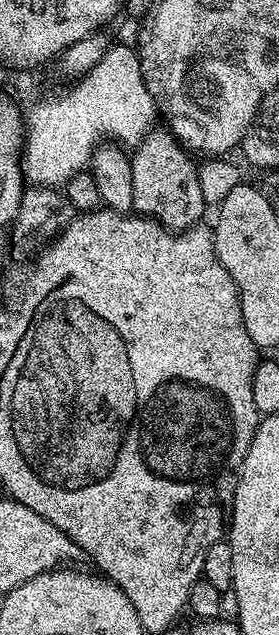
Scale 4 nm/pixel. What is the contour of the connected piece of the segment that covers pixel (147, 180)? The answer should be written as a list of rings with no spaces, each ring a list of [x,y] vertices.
[[[150,131],[130,156],[133,211],[139,216],[149,216],[171,232],[180,233],[195,227],[201,221],[198,219],[208,211],[208,205],[204,190],[200,190],[198,164],[190,161],[191,153],[173,131],[158,131]]]

